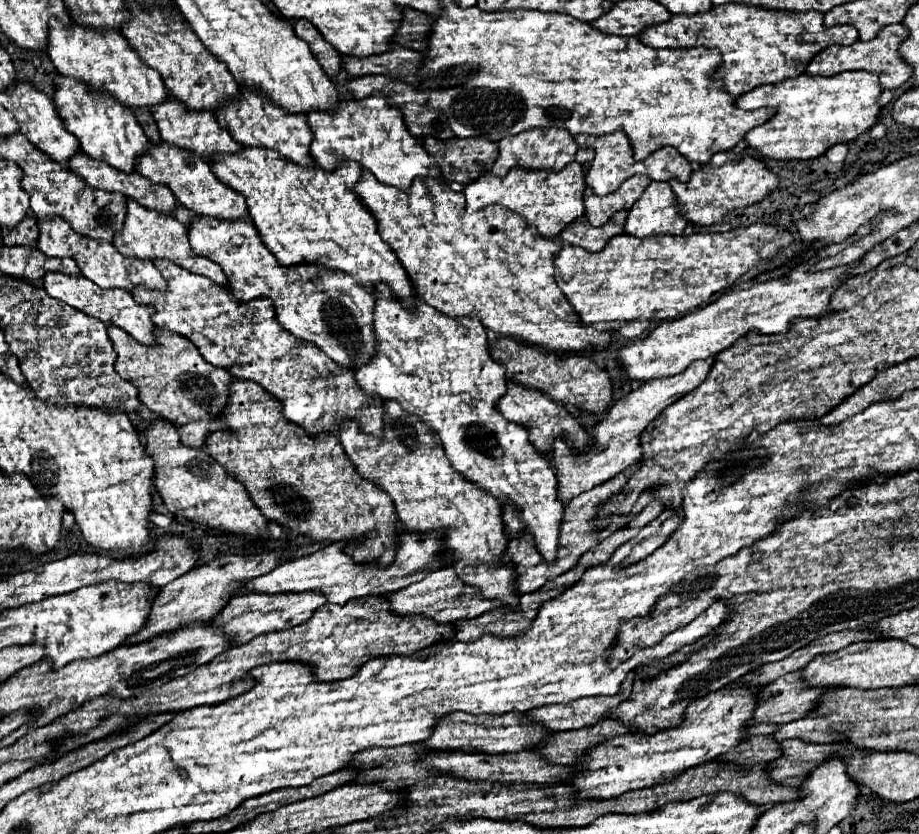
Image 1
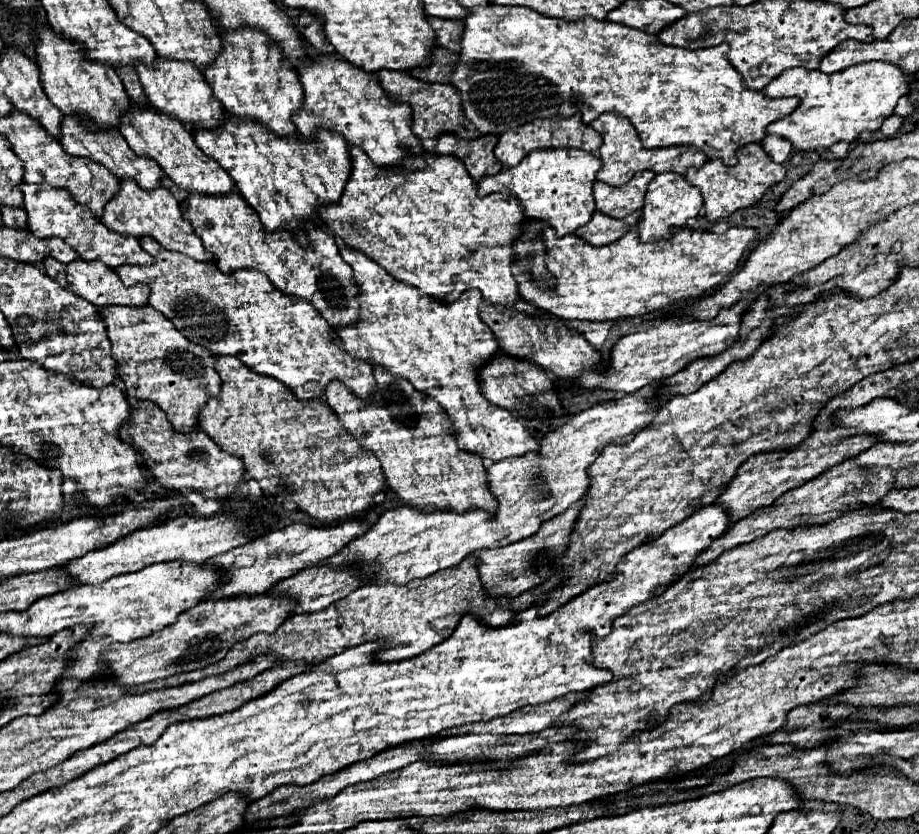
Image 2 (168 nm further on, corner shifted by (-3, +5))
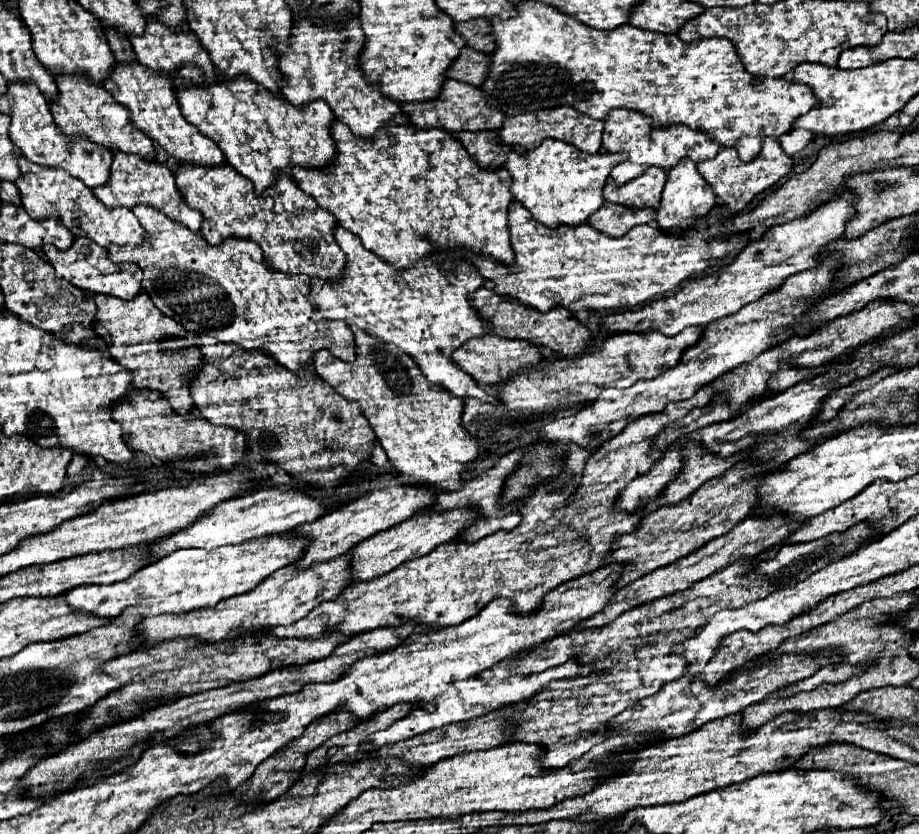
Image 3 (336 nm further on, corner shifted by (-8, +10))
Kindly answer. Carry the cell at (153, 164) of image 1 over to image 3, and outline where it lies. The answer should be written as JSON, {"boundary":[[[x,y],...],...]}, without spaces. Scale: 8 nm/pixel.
{"boundary":[[[130,61],[130,65],[116,63],[114,77],[110,77],[110,81],[106,81],[102,87],[130,111],[132,123],[142,133],[158,141],[178,161],[190,161],[196,165],[222,165],[224,153],[218,149],[218,145],[210,141],[210,137],[202,137],[202,133],[198,133],[198,129],[194,129],[194,125],[182,117],[170,77],[158,77],[158,73],[150,73],[150,69],[138,65],[136,61]]]}

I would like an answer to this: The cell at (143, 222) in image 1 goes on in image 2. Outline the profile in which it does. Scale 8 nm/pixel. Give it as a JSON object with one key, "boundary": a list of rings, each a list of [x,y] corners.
{"boundary":[[[121,180],[121,190],[105,206],[101,222],[109,230],[113,230],[117,234],[133,236],[133,238],[151,236],[153,240],[157,240],[167,250],[181,252],[181,254],[185,254],[185,256],[189,256],[193,260],[199,260],[199,262],[215,262],[215,258],[203,248],[201,240],[195,236],[193,226],[181,216],[179,202],[163,186],[147,192],[147,190],[139,188],[139,186],[135,186],[133,180]]]}

